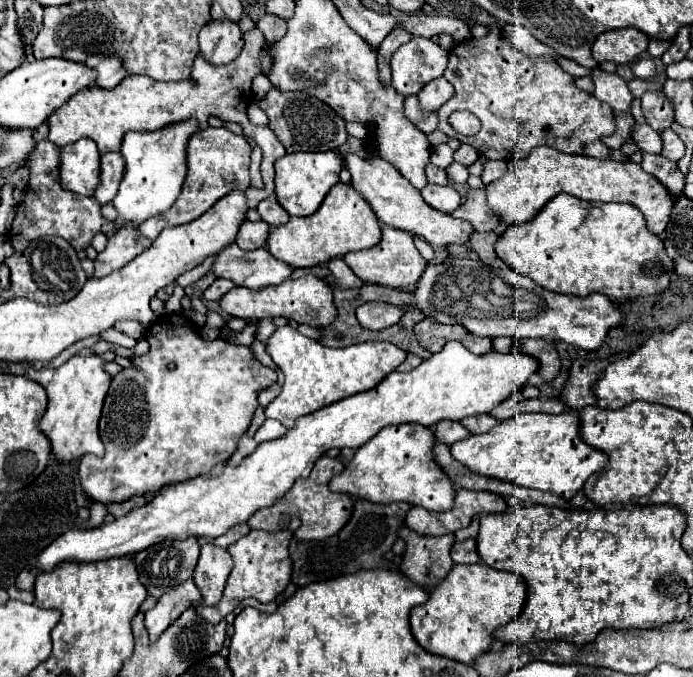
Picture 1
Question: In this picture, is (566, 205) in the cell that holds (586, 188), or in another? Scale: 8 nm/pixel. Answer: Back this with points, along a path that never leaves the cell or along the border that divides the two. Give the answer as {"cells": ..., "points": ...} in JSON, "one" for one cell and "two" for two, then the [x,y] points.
{"cells":"two","points":[[515,224],[531,221],[559,193],[568,193],[573,197],[583,199],[583,201],[631,204],[637,207],[637,209]]}

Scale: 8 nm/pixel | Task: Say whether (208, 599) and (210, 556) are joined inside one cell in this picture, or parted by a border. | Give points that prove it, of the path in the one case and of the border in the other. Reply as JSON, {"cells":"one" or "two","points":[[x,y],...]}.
{"cells":"one","points":[[220,575],[210,567]]}

